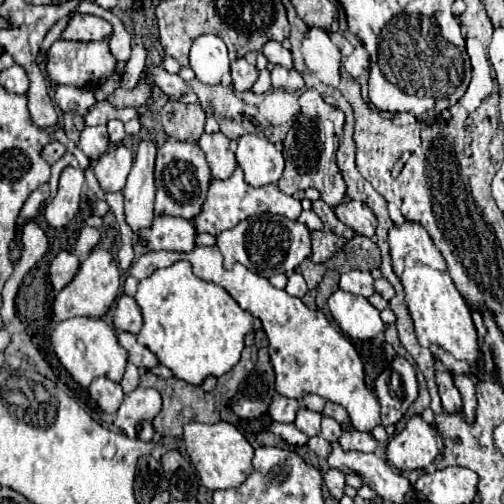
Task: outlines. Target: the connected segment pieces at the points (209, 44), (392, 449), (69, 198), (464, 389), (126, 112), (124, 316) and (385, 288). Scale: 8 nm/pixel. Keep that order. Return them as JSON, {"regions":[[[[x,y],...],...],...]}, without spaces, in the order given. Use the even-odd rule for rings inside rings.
{"regions":[[[[206,33],[194,39],[190,49],[190,69],[206,85],[220,83],[222,75],[230,71],[228,51],[218,35]]],[[[412,415],[404,429],[390,439],[386,461],[400,471],[424,469],[442,453],[442,449],[444,441],[438,427],[426,423],[420,415]]],[[[80,167],[64,169],[58,185],[58,195],[44,209],[44,217],[50,227],[62,229],[76,217],[82,185],[84,185],[84,169]]],[[[454,375],[454,385],[462,395],[464,401],[464,417],[472,419],[472,411],[476,409],[476,395],[474,395],[474,383],[470,375]]],[[[102,99],[102,101],[96,101],[90,107],[90,111],[86,113],[84,121],[86,121],[86,125],[104,125],[110,119],[120,119],[120,121],[126,123],[126,121],[130,121],[134,117],[138,117],[134,107],[114,107],[110,101]]],[[[122,295],[116,301],[114,307],[114,327],[116,331],[128,331],[128,333],[138,333],[142,327],[142,313],[134,297]]],[[[380,277],[380,279],[374,281],[374,289],[376,289],[376,293],[380,293],[386,301],[390,301],[390,299],[394,297],[394,289],[392,289],[392,285],[390,285],[384,277]]]]}

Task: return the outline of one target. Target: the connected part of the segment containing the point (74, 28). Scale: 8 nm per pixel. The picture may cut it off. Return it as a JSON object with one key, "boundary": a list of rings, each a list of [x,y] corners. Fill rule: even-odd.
{"boundary":[[[74,15],[62,33],[66,41],[102,41],[112,35],[112,25],[94,15]]]}

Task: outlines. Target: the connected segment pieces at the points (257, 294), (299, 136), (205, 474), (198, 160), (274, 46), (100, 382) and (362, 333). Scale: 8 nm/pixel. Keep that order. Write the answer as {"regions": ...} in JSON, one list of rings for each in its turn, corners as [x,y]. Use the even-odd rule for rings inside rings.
{"regions":[[[[216,245],[196,247],[190,253],[148,251],[136,259],[136,263],[130,267],[130,275],[140,281],[152,275],[156,269],[170,267],[176,261],[190,261],[196,277],[224,287],[242,309],[250,311],[262,321],[264,333],[270,341],[270,361],[276,371],[276,391],[280,395],[300,401],[304,395],[316,393],[326,401],[338,403],[348,411],[354,429],[362,433],[368,433],[380,425],[380,403],[364,383],[364,367],[354,345],[328,323],[320,309],[310,311],[298,297],[288,295],[284,289],[272,287],[268,279],[250,273],[240,263],[236,263],[230,271],[224,269],[222,255]]],[[[306,89],[298,101],[302,109],[284,139],[282,153],[286,159],[286,167],[282,179],[278,181],[278,187],[286,195],[314,187],[320,191],[320,199],[334,209],[346,195],[346,183],[336,167],[336,149],[344,125],[344,113],[332,105],[326,105],[316,89]]],[[[186,423],[184,425],[184,443],[186,443],[186,453],[196,467],[200,481],[206,489],[216,491],[216,489],[228,489],[228,487],[238,487],[250,473],[252,473],[252,455],[254,449],[252,445],[244,439],[244,435],[230,423]]],[[[166,141],[156,157],[156,215],[174,215],[190,221],[206,199],[210,179],[210,167],[198,143]]],[[[268,41],[268,43],[264,43],[262,55],[264,55],[270,63],[274,63],[274,65],[282,65],[282,67],[292,69],[292,55],[290,55],[290,51],[284,49],[278,41]]],[[[108,377],[94,379],[90,383],[88,391],[90,391],[90,397],[100,405],[100,409],[104,413],[116,413],[120,403],[122,403],[122,397],[124,397],[122,387],[118,383],[114,383],[114,381],[110,381]]],[[[336,291],[328,299],[328,309],[340,329],[354,339],[372,339],[386,329],[386,323],[380,319],[380,311],[364,297]]]]}

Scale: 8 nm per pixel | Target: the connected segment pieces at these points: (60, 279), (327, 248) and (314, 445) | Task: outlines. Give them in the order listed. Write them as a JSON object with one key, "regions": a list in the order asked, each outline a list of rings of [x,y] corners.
{"regions":[[[[60,251],[52,259],[48,275],[50,275],[50,283],[52,283],[56,293],[62,291],[74,279],[74,275],[78,271],[78,265],[80,265],[80,259],[74,253],[68,253],[68,251]]],[[[328,229],[312,231],[310,233],[310,239],[312,239],[312,255],[310,255],[310,259],[314,263],[328,261],[344,245],[344,239],[340,239],[338,235],[334,235]]],[[[310,437],[308,447],[310,447],[318,457],[328,457],[328,455],[332,453],[332,445],[330,445],[326,439],[322,439],[322,437]]]]}

